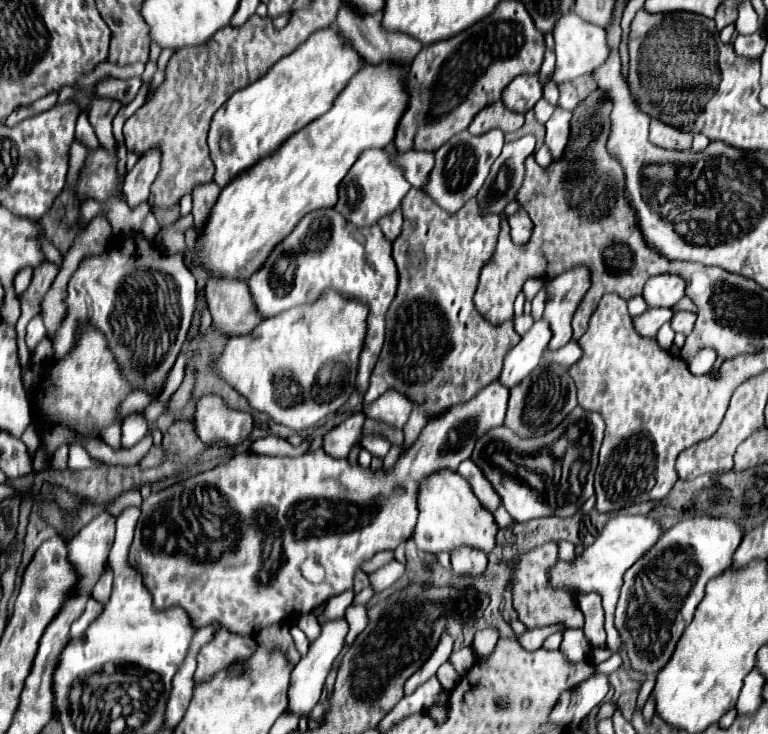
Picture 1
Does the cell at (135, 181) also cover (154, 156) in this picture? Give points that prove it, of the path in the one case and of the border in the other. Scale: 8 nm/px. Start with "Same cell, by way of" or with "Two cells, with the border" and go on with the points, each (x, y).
Same cell, by way of (133, 180), (136, 170)

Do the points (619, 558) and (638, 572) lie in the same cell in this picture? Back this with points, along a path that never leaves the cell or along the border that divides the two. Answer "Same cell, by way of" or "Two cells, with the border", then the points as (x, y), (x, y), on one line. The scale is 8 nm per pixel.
Two cells, with the border (615, 622), (615, 607), (617, 607), (619, 595), (621, 595), (625, 573), (633, 563), (641, 559), (655, 545), (661, 538), (663, 530)

